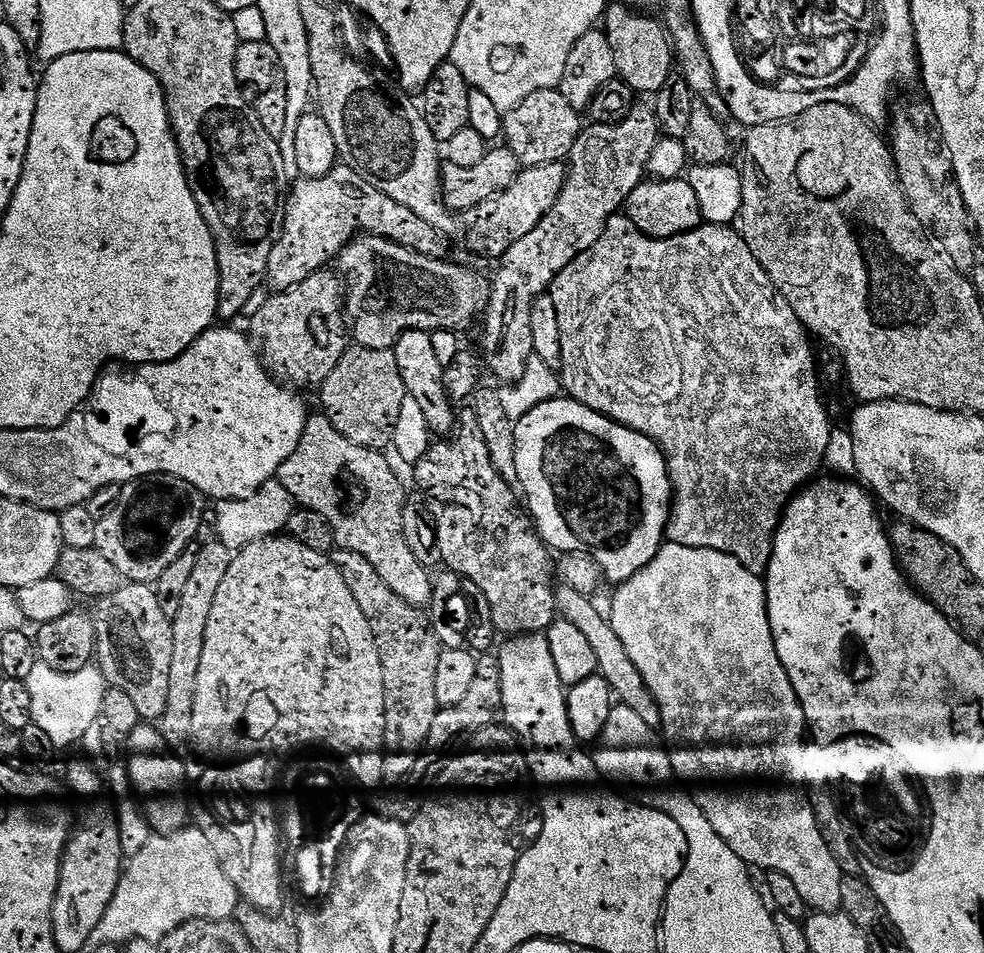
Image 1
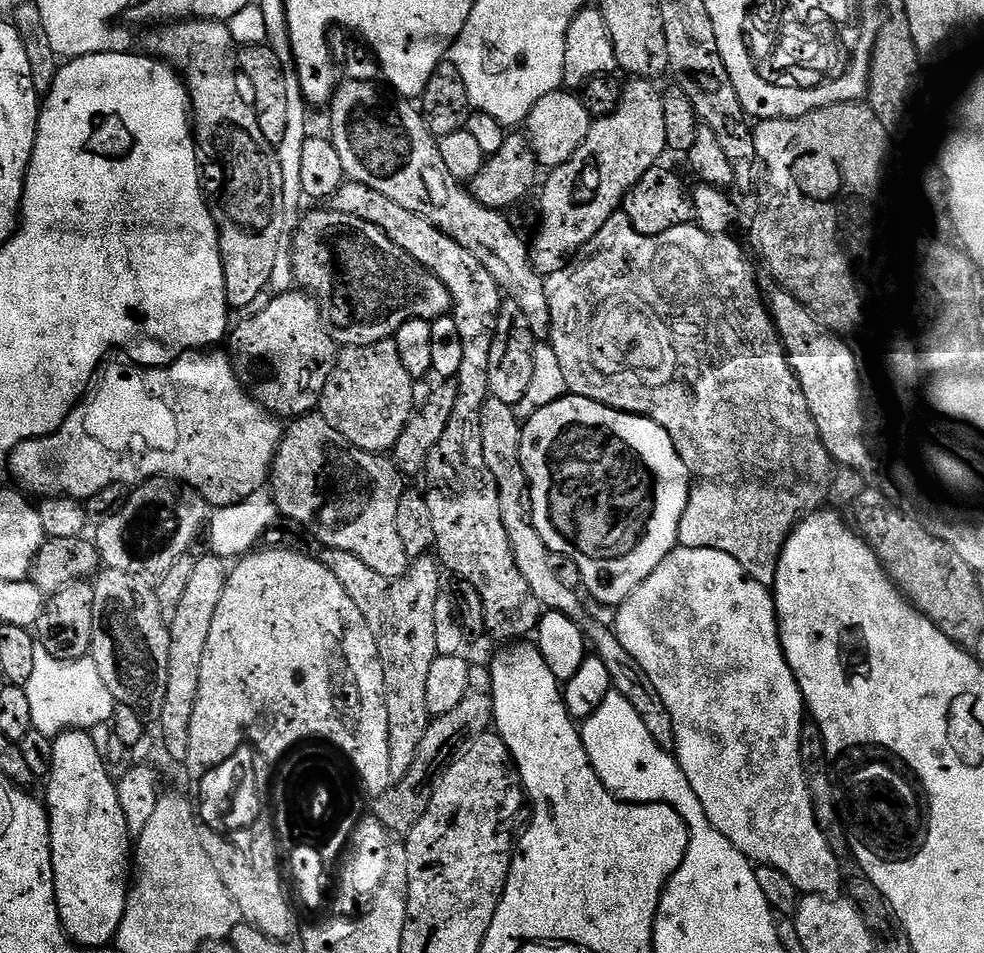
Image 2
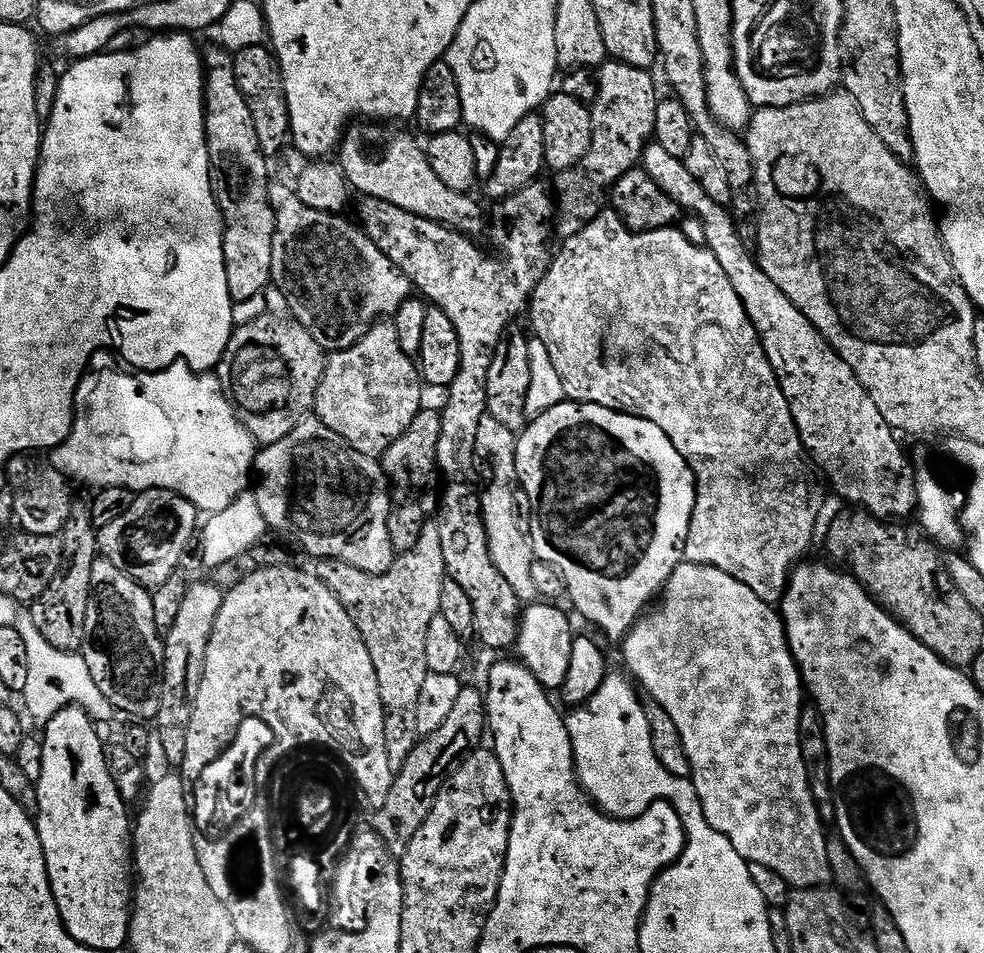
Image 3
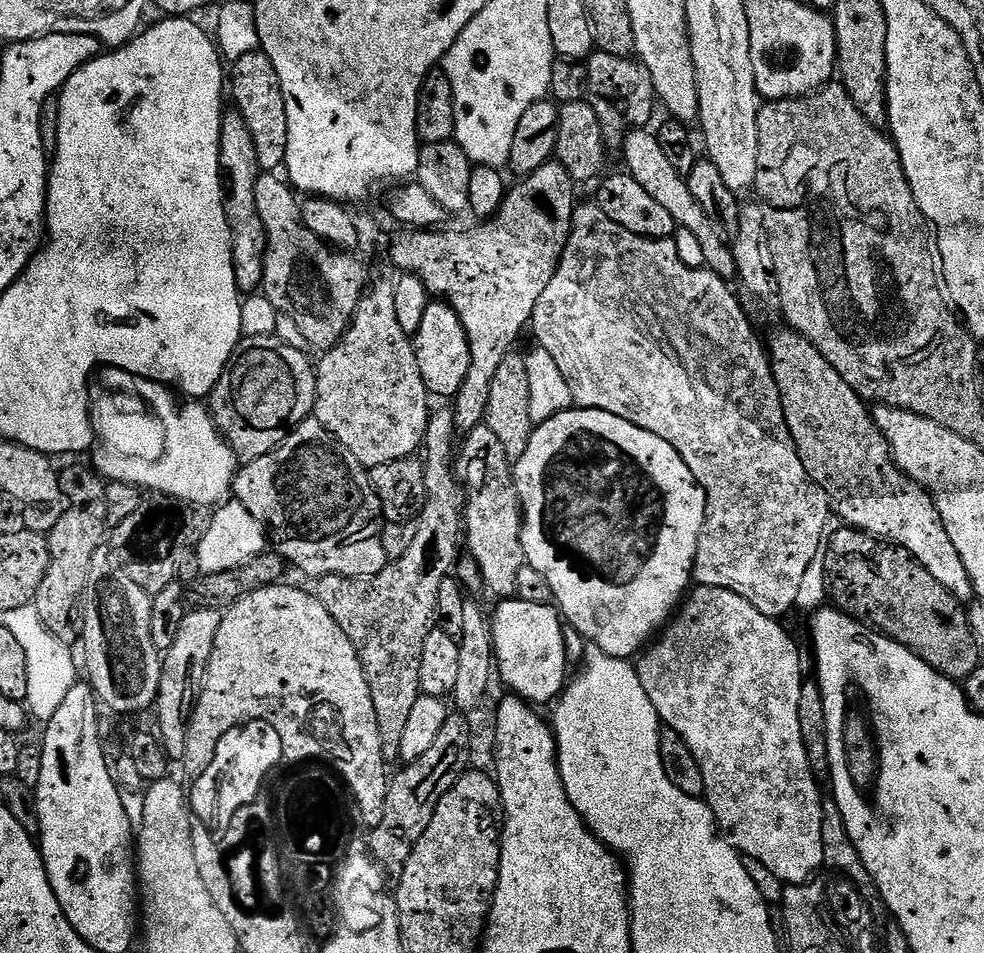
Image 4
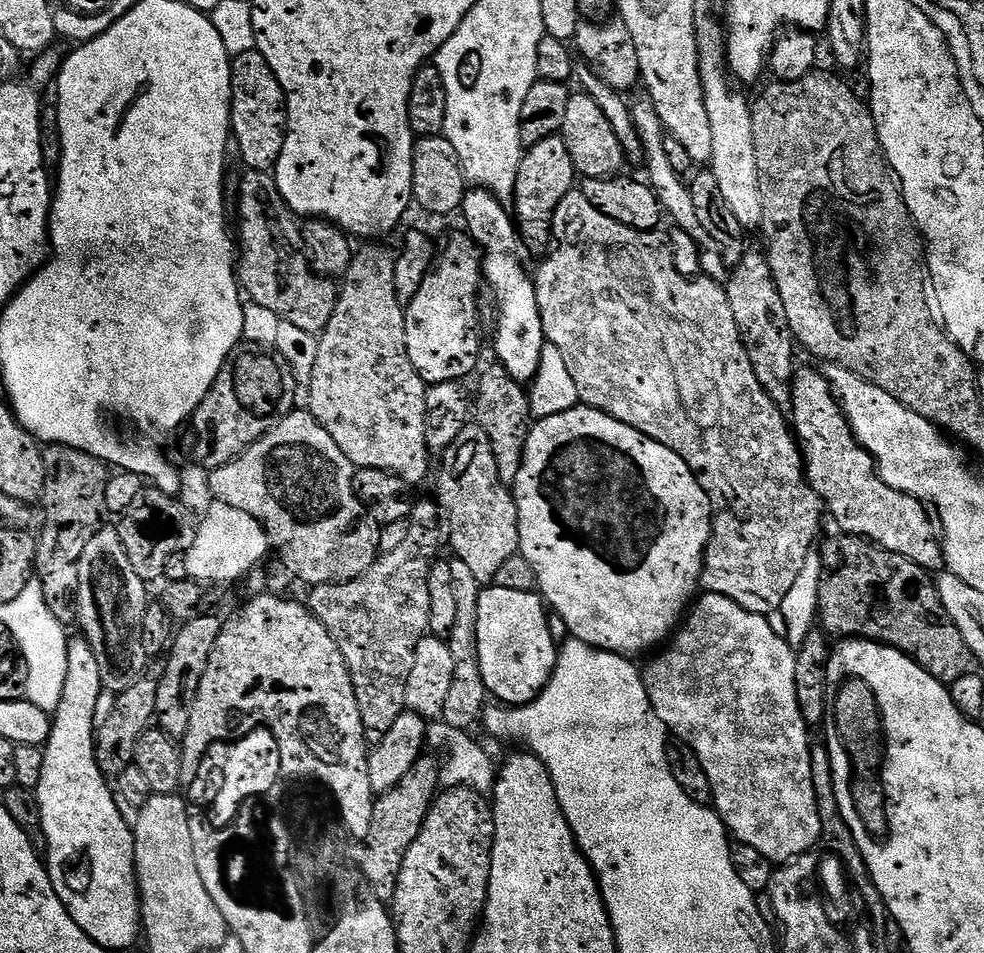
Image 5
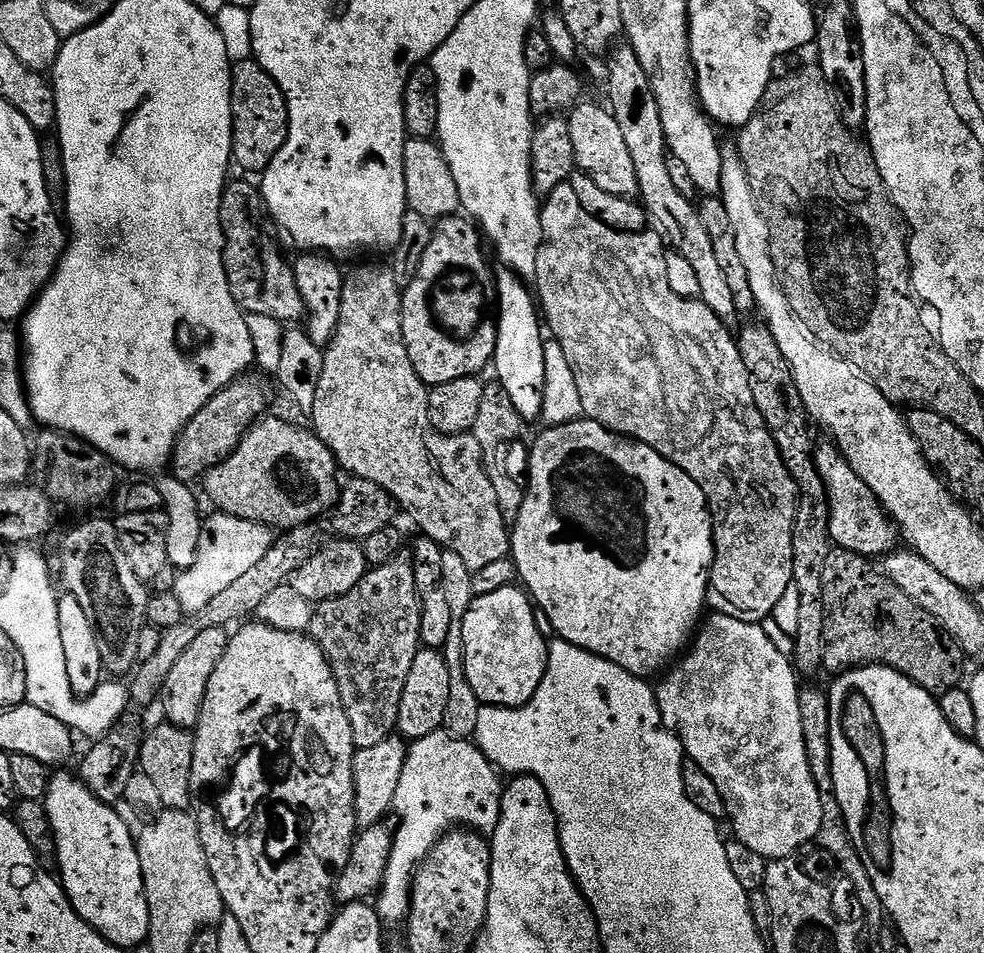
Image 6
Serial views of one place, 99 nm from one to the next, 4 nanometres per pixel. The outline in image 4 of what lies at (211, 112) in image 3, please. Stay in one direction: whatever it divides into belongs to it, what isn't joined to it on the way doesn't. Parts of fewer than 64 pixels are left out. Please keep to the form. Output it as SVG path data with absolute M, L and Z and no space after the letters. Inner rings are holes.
M235 110L225 111L220 122L220 170L223 183L226 185L224 209L228 219L228 228L232 231L232 266L236 271L236 287L240 289L241 293L252 294L261 287L264 281L264 227L254 206L254 186L262 169L259 162L256 161L254 138L250 138L250 130L246 126L246 122Z

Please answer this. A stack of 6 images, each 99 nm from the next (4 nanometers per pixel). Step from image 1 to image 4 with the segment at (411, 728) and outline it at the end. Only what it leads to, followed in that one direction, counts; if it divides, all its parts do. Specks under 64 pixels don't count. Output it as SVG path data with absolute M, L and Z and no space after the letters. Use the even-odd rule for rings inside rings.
M433 407L431 411L428 413L428 425L426 426L426 430L424 431L424 442L422 445L422 453L424 452L424 456L422 455L422 463L424 465L424 481L423 481L423 487L422 487L422 500L424 496L424 509L421 510L420 512L420 521L417 522L417 524L414 524L414 531L412 533L412 541L410 542L410 546L406 550L406 554L402 554L401 556L395 557L391 562L385 564L384 569L381 570L378 574L374 574L373 576L343 576L343 575L324 575L319 577L315 581L316 588L314 587L314 595L316 595L319 600L322 602L322 606L326 606L326 610L330 610L330 614L334 618L334 622L338 622L338 626L342 626L342 634L346 634L350 638L350 642L354 646L354 650L358 654L358 658L362 662L362 670L366 674L366 682L370 686L370 698L374 702L374 714L378 718L378 734L380 735L380 740L384 744L384 751L385 753L392 754L399 749L400 746L400 738L402 736L402 730L406 728L406 718L410 716L410 710L414 706L414 702L416 701L417 697L419 697L422 693L420 691L420 659L422 658L422 642L426 638L426 634L428 633L429 628L433 627L434 624L434 617L436 615L436 586L438 583L438 575L436 576L436 564L448 564L451 565L453 561L457 559L456 556L456 531L459 533L462 528L462 500L461 497L458 495L458 490L456 494L456 480L454 477L452 477L452 435L456 434L457 435L458 429L455 423L455 417L454 417L454 412L451 407L448 408L436 408Z

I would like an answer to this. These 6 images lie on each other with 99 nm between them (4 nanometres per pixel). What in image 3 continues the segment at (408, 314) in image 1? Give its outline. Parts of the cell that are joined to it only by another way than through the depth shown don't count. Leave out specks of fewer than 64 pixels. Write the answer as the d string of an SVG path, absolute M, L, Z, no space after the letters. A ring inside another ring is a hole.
M273 183L268 189L268 198L276 215L276 229L274 230L274 242L272 243L274 246L272 284L276 285L279 290L282 290L282 293L286 296L291 319L299 322L308 331L310 338L314 338L314 342L318 342L318 346L324 348L325 353L341 352L352 344L357 344L373 324L377 323L381 318L391 317L413 295L412 280L394 262L390 262L390 258L386 258L386 254L382 254L382 250L378 250L378 246L368 237L367 232L364 231L359 223L353 222L351 224L346 218L347 215L344 214L323 212L322 210L314 210L310 206L306 206L306 202L302 202L295 190L289 187L289 185L287 188L284 184Z

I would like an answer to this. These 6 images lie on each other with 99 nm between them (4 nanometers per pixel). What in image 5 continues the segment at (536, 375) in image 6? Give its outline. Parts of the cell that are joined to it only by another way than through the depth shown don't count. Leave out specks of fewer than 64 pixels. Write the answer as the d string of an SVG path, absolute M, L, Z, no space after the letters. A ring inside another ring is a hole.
M474 186L465 191L460 216L464 218L467 235L479 248L481 275L496 300L499 314L496 318L494 352L497 363L506 369L512 380L521 384L531 383L537 374L542 346L546 342L535 281L523 265L532 254L531 249L523 240L509 209L485 188Z

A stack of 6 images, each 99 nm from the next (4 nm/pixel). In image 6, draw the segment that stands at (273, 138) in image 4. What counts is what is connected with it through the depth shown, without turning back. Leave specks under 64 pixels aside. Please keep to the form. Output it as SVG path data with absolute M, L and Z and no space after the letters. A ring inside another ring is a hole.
M255 58L238 61L232 66L232 158L244 174L262 174L274 162L278 150L288 137L286 98Z

